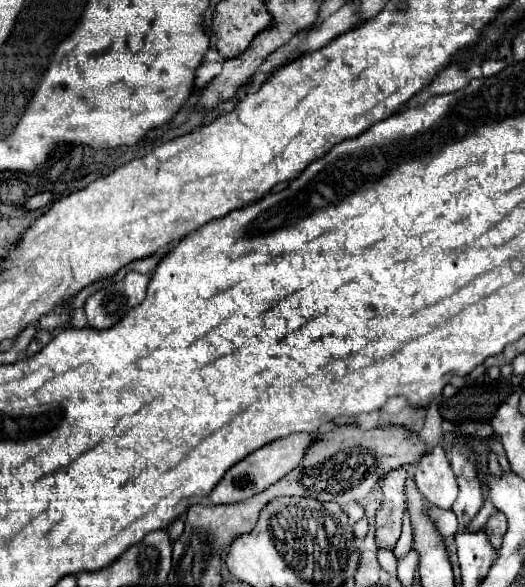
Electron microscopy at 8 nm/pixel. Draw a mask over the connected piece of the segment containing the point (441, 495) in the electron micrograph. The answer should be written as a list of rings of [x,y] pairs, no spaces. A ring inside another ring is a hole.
[[[440,444],[416,464],[416,486],[438,508],[450,508],[458,498],[458,482]]]

